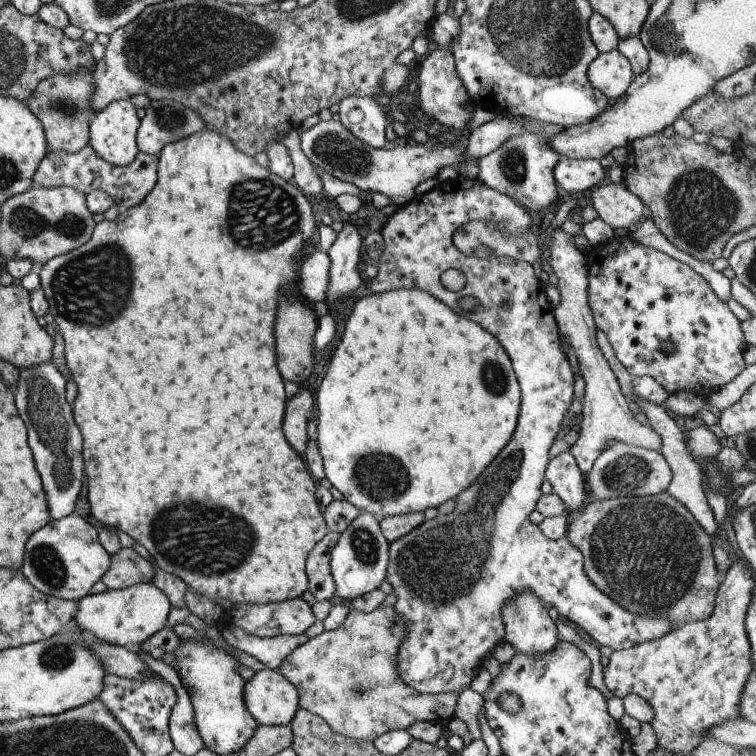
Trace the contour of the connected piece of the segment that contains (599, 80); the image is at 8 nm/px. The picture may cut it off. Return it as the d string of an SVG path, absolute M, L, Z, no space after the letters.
M616 48L598 53L586 70L588 83L611 100L626 92L633 76L629 61Z

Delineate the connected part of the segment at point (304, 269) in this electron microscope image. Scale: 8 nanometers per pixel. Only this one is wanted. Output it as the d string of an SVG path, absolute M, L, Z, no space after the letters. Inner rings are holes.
M319 249L307 256L306 261L298 268L297 290L310 303L324 300L328 289L330 260L326 252Z

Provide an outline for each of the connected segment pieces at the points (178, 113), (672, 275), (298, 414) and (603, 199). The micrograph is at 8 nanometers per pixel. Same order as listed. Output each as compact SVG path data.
M153 99L149 101L149 104L144 108L144 113L145 115L140 119L138 129L136 130L136 145L139 151L148 155L158 155L161 148L166 144L180 141L204 129L203 119L197 111L169 99Z
M627 235L622 238L611 238L605 244L594 246L587 250L587 302L594 320L594 325L597 330L603 332L617 357L617 360L625 367L625 370L632 377L648 376L657 381L659 386L662 386L668 394L687 391L697 394L697 396L705 397L710 395L714 390L718 389L723 384L727 384L733 380L743 368L745 368L745 361L742 352L746 346L744 336L740 327L740 322L737 317L728 309L725 301L717 299L717 296L711 290L705 279L701 275L695 273L689 266L669 257L667 254L657 251L652 247L646 247L631 240Z
M304 384L297 386L297 392L285 402L283 434L291 448L300 456L303 456L305 443L308 440L306 424L311 418L313 398L311 398L311 393Z
M623 182L597 186L590 199L597 216L612 229L637 224L641 216L646 215L641 200L631 194Z

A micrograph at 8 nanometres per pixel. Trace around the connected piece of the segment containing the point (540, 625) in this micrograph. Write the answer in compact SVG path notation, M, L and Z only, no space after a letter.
M529 589L510 596L500 606L500 619L503 623L503 641L508 642L516 652L526 655L538 655L550 651L558 641L555 622L551 621L547 613L549 608L544 607L540 598Z

